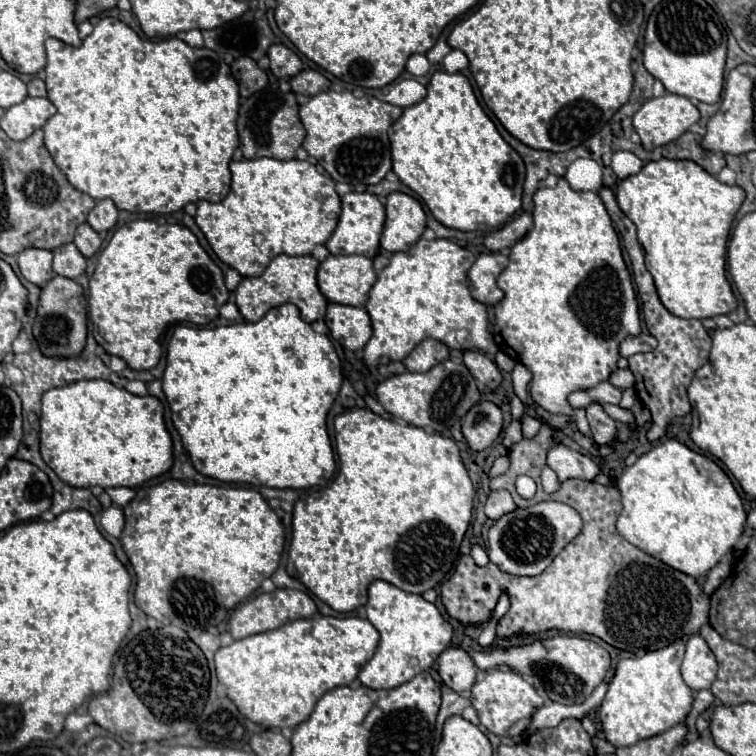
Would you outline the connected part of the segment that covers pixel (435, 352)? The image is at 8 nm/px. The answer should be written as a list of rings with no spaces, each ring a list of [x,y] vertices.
[[[424,339],[414,347],[412,353],[406,355],[404,365],[408,371],[428,371],[430,367],[434,367],[434,363],[442,363],[442,359],[446,359],[448,355],[450,353],[444,343],[438,343],[436,339]]]

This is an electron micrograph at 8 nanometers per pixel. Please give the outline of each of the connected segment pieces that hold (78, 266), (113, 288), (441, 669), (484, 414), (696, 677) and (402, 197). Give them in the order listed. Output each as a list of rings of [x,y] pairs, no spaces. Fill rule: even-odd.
[[[66,243],[58,249],[54,249],[52,253],[54,253],[52,267],[58,275],[68,277],[68,279],[76,279],[78,275],[82,275],[86,271],[86,259],[74,243]]]
[[[136,219],[122,225],[112,235],[110,243],[98,257],[94,275],[90,277],[88,295],[89,320],[94,325],[94,337],[106,353],[116,355],[132,369],[152,369],[158,365],[160,335],[168,325],[194,323],[206,325],[218,317],[220,307],[228,301],[230,291],[224,285],[222,269],[200,247],[196,235],[184,225],[158,225],[153,219]]]
[[[448,647],[438,657],[438,673],[442,683],[456,693],[468,691],[476,683],[476,665],[472,657],[460,647]]]
[[[480,401],[462,419],[462,433],[474,451],[484,451],[498,439],[502,425],[502,409],[492,401]]]
[[[700,633],[692,635],[686,643],[686,655],[682,663],[682,677],[686,685],[694,691],[708,689],[716,679],[716,657]]]
[[[390,193],[386,199],[386,225],[382,247],[386,251],[408,251],[426,229],[426,213],[418,199],[406,193]]]

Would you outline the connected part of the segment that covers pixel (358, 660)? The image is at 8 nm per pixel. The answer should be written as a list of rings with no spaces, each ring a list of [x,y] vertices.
[[[328,617],[320,619],[298,619],[292,623],[286,623],[274,631],[256,633],[244,639],[234,641],[228,647],[220,647],[214,655],[216,661],[216,677],[218,681],[228,689],[230,699],[236,703],[236,707],[246,715],[250,721],[266,727],[266,729],[282,729],[282,727],[296,727],[298,723],[306,721],[310,717],[310,711],[314,709],[316,701],[330,689],[350,685],[358,671],[366,665],[368,659],[372,659],[374,651],[378,649],[380,633],[368,619],[360,617]]]

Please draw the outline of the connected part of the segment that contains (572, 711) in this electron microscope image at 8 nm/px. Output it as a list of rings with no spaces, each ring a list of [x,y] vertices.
[[[606,681],[602,685],[598,685],[594,689],[594,693],[590,695],[590,699],[586,699],[582,705],[560,705],[560,703],[552,703],[552,701],[546,701],[544,707],[540,707],[536,713],[534,713],[534,719],[530,723],[530,727],[524,731],[526,735],[530,735],[532,731],[538,731],[538,729],[544,729],[544,727],[556,727],[562,719],[566,717],[576,717],[576,719],[582,719],[584,715],[588,715],[592,709],[596,709],[602,699],[604,699],[604,693],[606,693]]]

